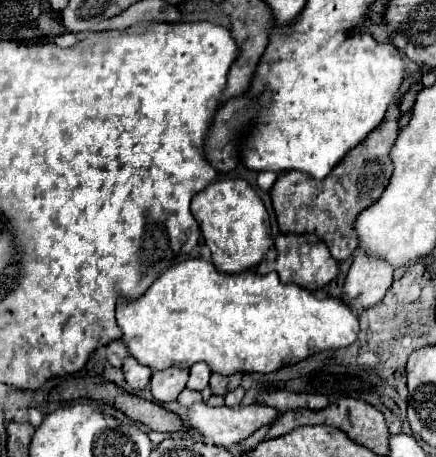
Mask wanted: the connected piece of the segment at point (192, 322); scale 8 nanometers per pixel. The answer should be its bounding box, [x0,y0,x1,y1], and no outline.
[117,258,359,372]

